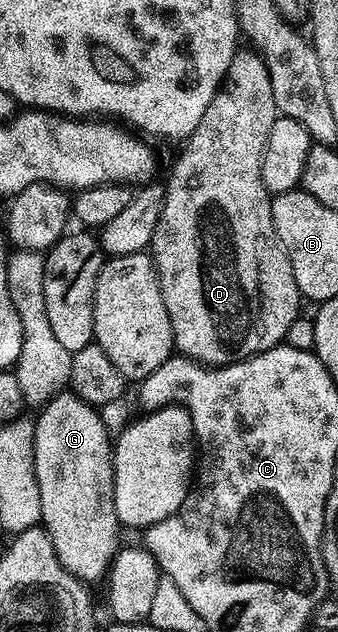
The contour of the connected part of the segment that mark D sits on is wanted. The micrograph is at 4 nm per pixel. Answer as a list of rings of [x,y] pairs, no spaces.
[[[253,50],[238,51],[237,57],[231,62],[231,66],[225,75],[225,81],[221,84],[221,91],[211,98],[211,106],[207,106],[203,118],[199,118],[199,126],[184,141],[181,153],[173,164],[173,173],[165,184],[165,201],[163,202],[163,214],[159,218],[159,226],[153,235],[151,255],[153,264],[157,267],[159,286],[163,290],[163,306],[167,306],[167,314],[171,318],[171,330],[173,331],[173,343],[180,355],[188,356],[190,360],[196,360],[206,366],[220,366],[234,364],[240,360],[246,360],[249,356],[258,356],[260,352],[266,352],[269,348],[276,348],[282,343],[287,334],[287,326],[299,318],[297,312],[303,305],[303,297],[299,286],[295,282],[295,274],[291,270],[291,262],[287,254],[281,248],[275,234],[275,226],[271,218],[271,206],[273,205],[271,194],[263,183],[263,170],[261,159],[267,146],[267,134],[271,134],[271,126],[275,126],[278,118],[278,110],[271,92],[271,80],[268,78],[267,68],[260,56]]]

